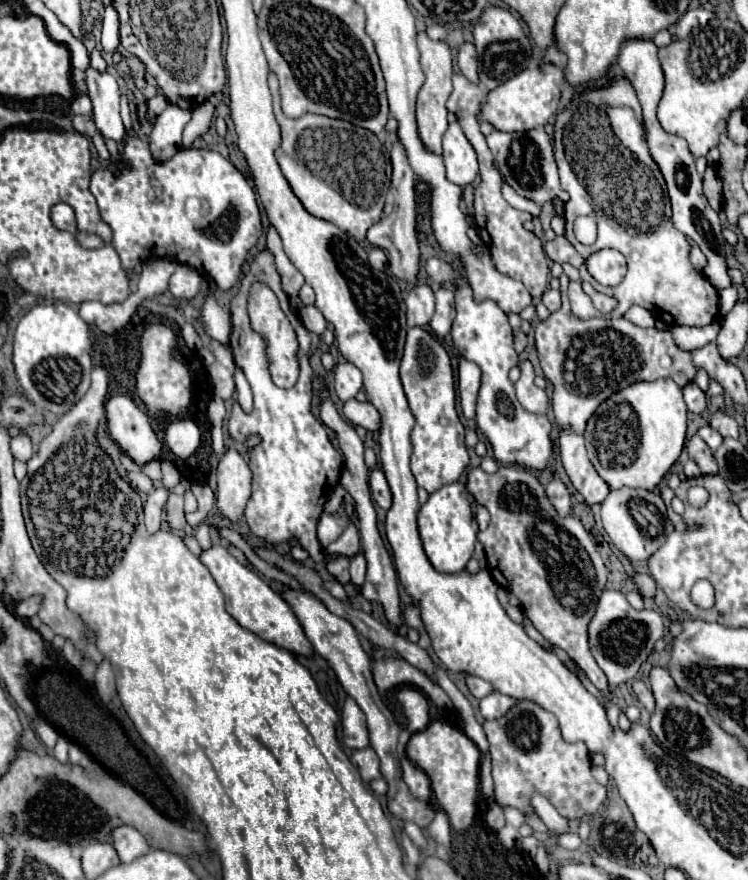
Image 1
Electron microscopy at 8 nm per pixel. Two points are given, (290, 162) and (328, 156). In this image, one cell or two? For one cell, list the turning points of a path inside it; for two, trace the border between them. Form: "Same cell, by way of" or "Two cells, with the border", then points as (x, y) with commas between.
Same cell, by way of (295, 161)

